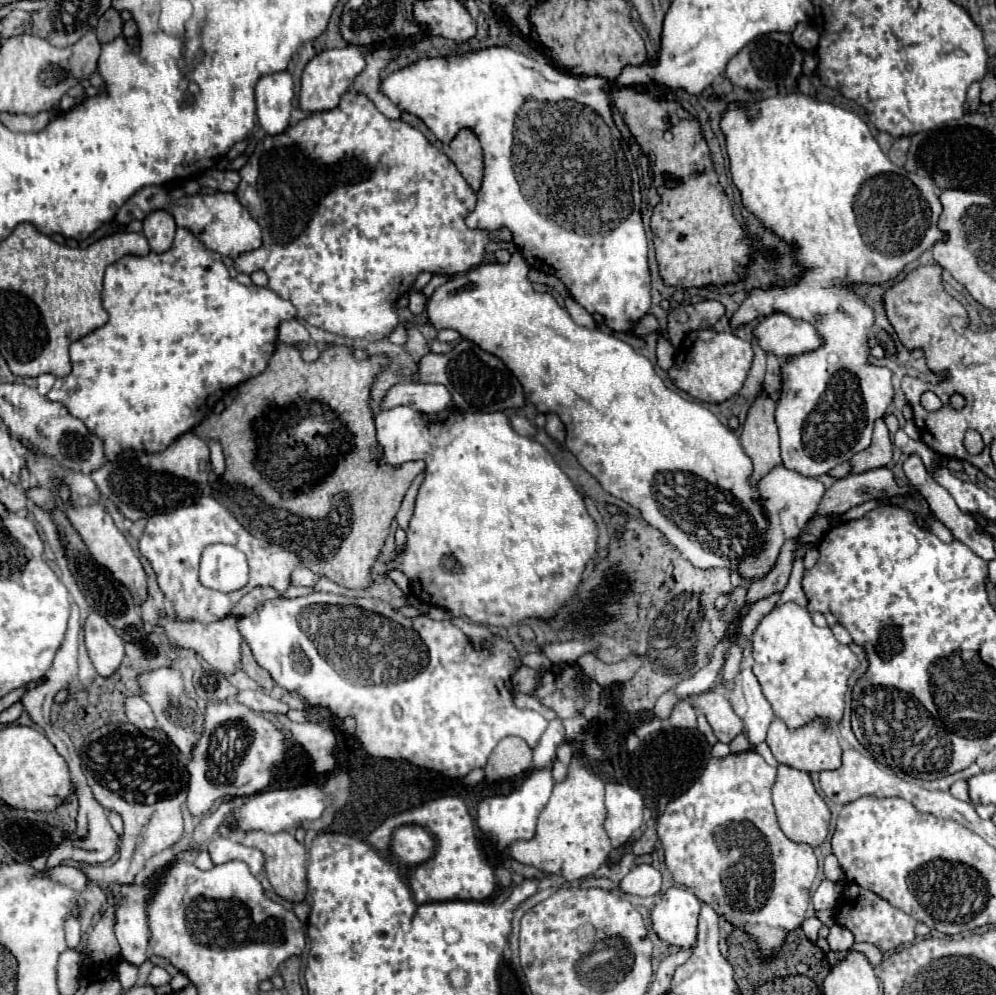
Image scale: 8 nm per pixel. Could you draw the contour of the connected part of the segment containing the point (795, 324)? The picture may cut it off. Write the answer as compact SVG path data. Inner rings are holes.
M785 314L763 318L753 328L753 336L759 346L773 356L797 356L821 346L821 338L809 322L795 320Z

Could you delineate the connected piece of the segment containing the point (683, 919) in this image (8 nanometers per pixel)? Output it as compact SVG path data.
M669 888L651 910L657 936L679 948L693 948L697 940L697 916L701 900L683 888Z

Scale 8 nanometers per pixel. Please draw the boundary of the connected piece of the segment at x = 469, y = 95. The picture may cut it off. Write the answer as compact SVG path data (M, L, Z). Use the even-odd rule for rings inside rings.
M485 48L479 52L469 52L469 54L455 54L455 56L437 56L437 58L421 58L411 66L405 66L387 78L381 80L381 92L401 110L415 114L425 122L425 126L441 140L443 144L449 144L453 136L461 128L471 128L481 144L483 144L484 176L481 187L477 192L477 206L475 210L467 216L467 226L469 228L483 228L483 230L499 230L501 226L507 226L513 234L513 242L523 254L523 258L529 262L531 268L537 268L541 272L547 272L551 276L557 276L567 290L571 292L573 300L581 304L589 314L601 314L605 318L605 324L617 332L631 332L631 326L641 320L641 316L647 314L651 306L651 272L647 264L647 236L643 230L641 214L641 187L639 175L633 156L629 152L629 146L621 140L619 130L613 124L611 118L611 98L609 98L609 84L603 78L587 78L587 76L571 76L559 72L551 62L537 62L521 52L515 52L511 48ZM563 100L573 100L577 104L583 104L587 108L579 106L563 106Z

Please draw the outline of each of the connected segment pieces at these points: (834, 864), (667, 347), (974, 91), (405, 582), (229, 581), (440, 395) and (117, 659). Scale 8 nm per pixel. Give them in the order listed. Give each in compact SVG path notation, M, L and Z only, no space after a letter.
M829 854L823 864L825 864L825 876L829 880L833 880L833 882L843 880L843 870L841 870L841 866L839 866L839 862L837 862L837 858L833 854Z
M660 332L656 348L657 363L665 371L668 371L674 364L675 350L669 340L665 339Z
M973 82L969 92L967 92L967 102L965 102L965 112L975 112L979 106L979 82Z
M392 570L389 572L388 576L397 584L397 586L404 592L404 594L411 594L410 582L405 574L399 570Z
M215 544L203 552L199 580L203 586L233 592L245 584L245 574L249 574L247 558L233 546Z
M401 382L393 386L385 400L383 408L395 408L395 406L411 406L417 412L425 414L437 414L453 406L453 398L449 390L441 384L425 384L425 382Z
M91 612L85 622L85 644L95 670L103 678L109 678L125 658L121 636L97 612Z

